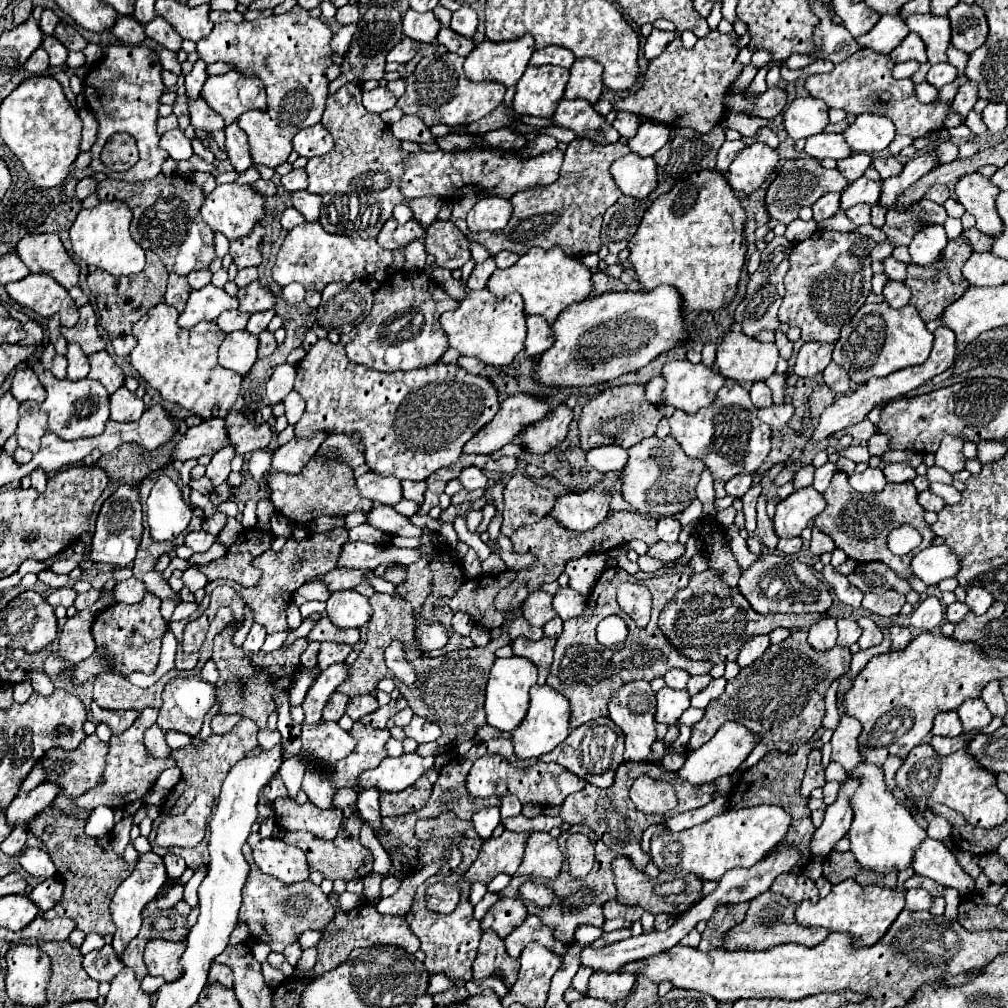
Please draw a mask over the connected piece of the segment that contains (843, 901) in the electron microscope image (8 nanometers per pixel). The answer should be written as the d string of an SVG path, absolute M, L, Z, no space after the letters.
M853 878L843 880L831 888L831 892L817 904L809 900L801 902L795 910L795 920L801 926L821 926L829 932L847 932L853 936L853 946L873 946L893 924L905 906L905 896L879 886L859 886Z

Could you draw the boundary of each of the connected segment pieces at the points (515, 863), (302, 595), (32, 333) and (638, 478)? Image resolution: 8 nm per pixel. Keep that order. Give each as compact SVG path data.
M505 830L499 838L489 838L483 842L477 860L465 872L465 880L471 884L489 884L497 874L515 874L521 864L525 840L529 834L517 834Z
M313 582L313 584L303 584L297 592L295 592L295 596L293 596L293 602L297 604L297 606L301 606L303 602L307 602L307 600L327 600L329 598L329 592L327 592L327 588L321 584L321 582Z
M29 320L27 324L23 324L23 328L25 328L27 336L25 336L25 340L21 340L19 344L23 344L23 346L31 346L31 344L41 344L41 340L43 340L43 330L41 330L41 326L39 326L37 322Z
M651 436L645 442L629 448L629 462L623 468L623 498L641 514L679 514L695 498L695 486L705 464L697 458L687 456L679 442L671 436L657 438Z

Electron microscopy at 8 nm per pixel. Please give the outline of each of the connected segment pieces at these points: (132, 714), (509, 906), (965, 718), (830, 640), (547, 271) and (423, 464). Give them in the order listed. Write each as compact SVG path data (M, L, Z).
M96 703L91 704L93 718L105 722L113 734L123 734L139 716L137 710L103 710Z
M499 898L485 918L481 920L481 928L495 930L501 938L505 938L513 928L517 928L527 916L527 910L521 900L515 898Z
M983 700L963 702L957 708L957 714L961 718L961 724L963 724L965 732L969 732L969 730L983 730L993 720L993 716L987 710L987 704Z
M825 618L809 628L809 644L813 646L813 650L825 652L835 646L835 640L837 640L835 618Z
M553 246L549 250L529 248L511 268L497 268L487 282L487 290L497 298L497 302L501 302L511 292L519 292L525 302L525 314L543 316L549 324L553 324L565 308L589 298L593 284L591 272L583 266L581 260L571 258L563 254L561 248Z
M327 338L319 340L311 352L297 364L295 390L305 400L305 414L295 424L297 440L313 440L315 432L359 436L363 444L365 464L371 472L381 476L397 476L399 480L427 480L435 470L453 464L461 456L465 442L479 432L499 410L499 396L485 376L473 376L457 364L431 364L411 372L379 372L367 366L349 362L341 344L331 344Z

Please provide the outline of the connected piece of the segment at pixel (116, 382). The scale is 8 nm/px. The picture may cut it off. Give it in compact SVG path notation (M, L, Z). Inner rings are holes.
M101 350L89 356L89 364L91 364L91 372L87 374L91 380L99 380L109 394L113 394L119 386L123 386L125 374L121 372L121 368L111 360L111 356Z

